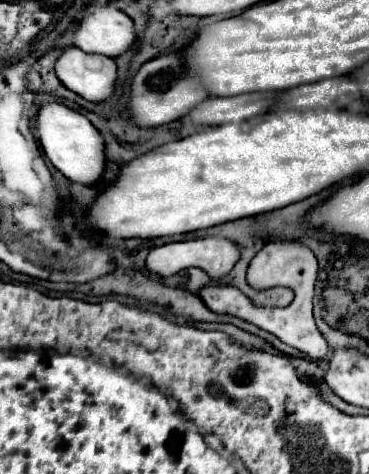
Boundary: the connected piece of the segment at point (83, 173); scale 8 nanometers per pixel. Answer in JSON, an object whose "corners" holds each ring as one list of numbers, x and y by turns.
{"corners":[[59,102,41,104,37,110,37,134,39,134,43,152,67,180,83,184,83,186,93,186,101,178,105,170,103,136,95,130,95,126,83,114]]}

